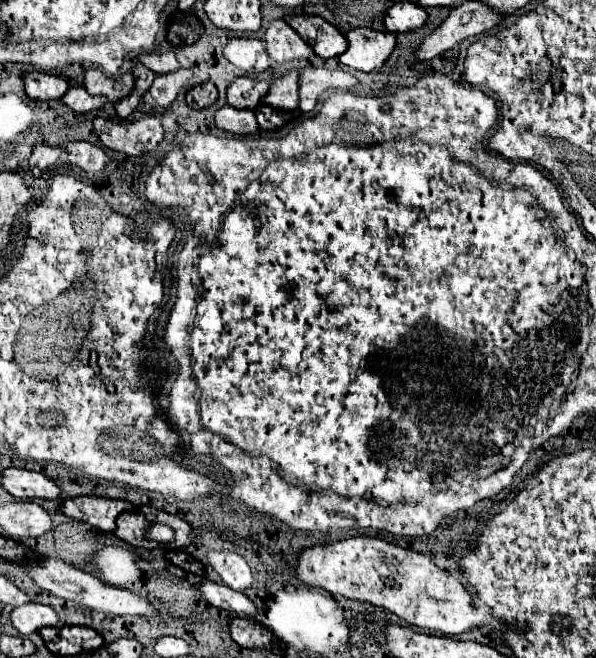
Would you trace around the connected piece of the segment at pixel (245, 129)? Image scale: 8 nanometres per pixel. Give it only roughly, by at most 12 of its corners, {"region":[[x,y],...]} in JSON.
{"region":[[224,106],[216,112],[220,130],[248,136],[258,132],[254,110]]}

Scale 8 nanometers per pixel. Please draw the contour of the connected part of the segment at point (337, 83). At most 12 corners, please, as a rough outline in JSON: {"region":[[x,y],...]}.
{"region":[[336,68],[300,70],[300,110],[312,112],[328,90],[360,82]]}

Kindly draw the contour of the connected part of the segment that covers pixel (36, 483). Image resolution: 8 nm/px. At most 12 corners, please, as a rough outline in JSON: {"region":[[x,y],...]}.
{"region":[[18,468],[2,486],[18,500],[56,500],[52,478]]}

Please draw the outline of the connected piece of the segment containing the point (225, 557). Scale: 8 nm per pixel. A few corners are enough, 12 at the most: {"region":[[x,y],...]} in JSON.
{"region":[[210,552],[208,560],[230,588],[252,586],[246,560],[230,552]]}

